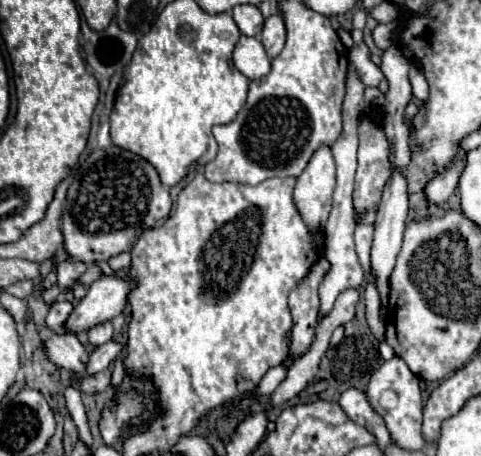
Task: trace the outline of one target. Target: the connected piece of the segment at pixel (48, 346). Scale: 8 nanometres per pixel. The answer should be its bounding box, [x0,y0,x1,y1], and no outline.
[45,332,89,376]

